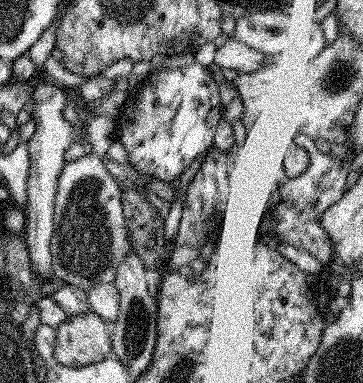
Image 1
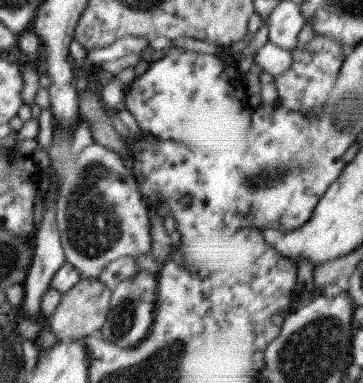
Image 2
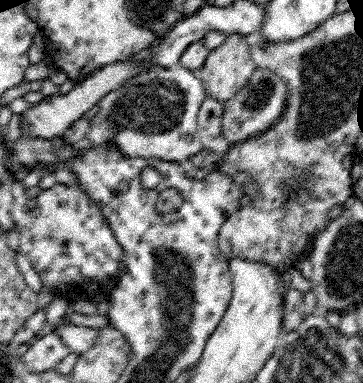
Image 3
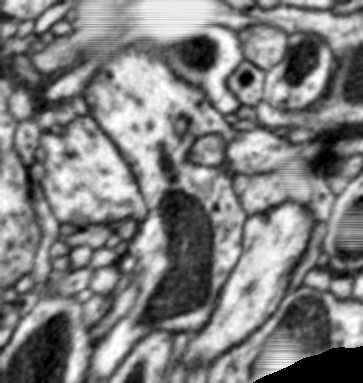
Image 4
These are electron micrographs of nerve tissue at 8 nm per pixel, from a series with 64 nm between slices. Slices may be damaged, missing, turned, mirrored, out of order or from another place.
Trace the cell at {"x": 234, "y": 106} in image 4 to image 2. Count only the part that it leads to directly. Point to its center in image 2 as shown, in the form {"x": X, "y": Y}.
{"x": 98, "y": 216}

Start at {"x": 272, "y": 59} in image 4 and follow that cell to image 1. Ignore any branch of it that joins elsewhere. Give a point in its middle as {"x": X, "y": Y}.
{"x": 84, "y": 337}

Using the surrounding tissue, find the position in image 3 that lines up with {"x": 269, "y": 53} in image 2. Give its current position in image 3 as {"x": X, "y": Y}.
{"x": 60, "y": 335}

